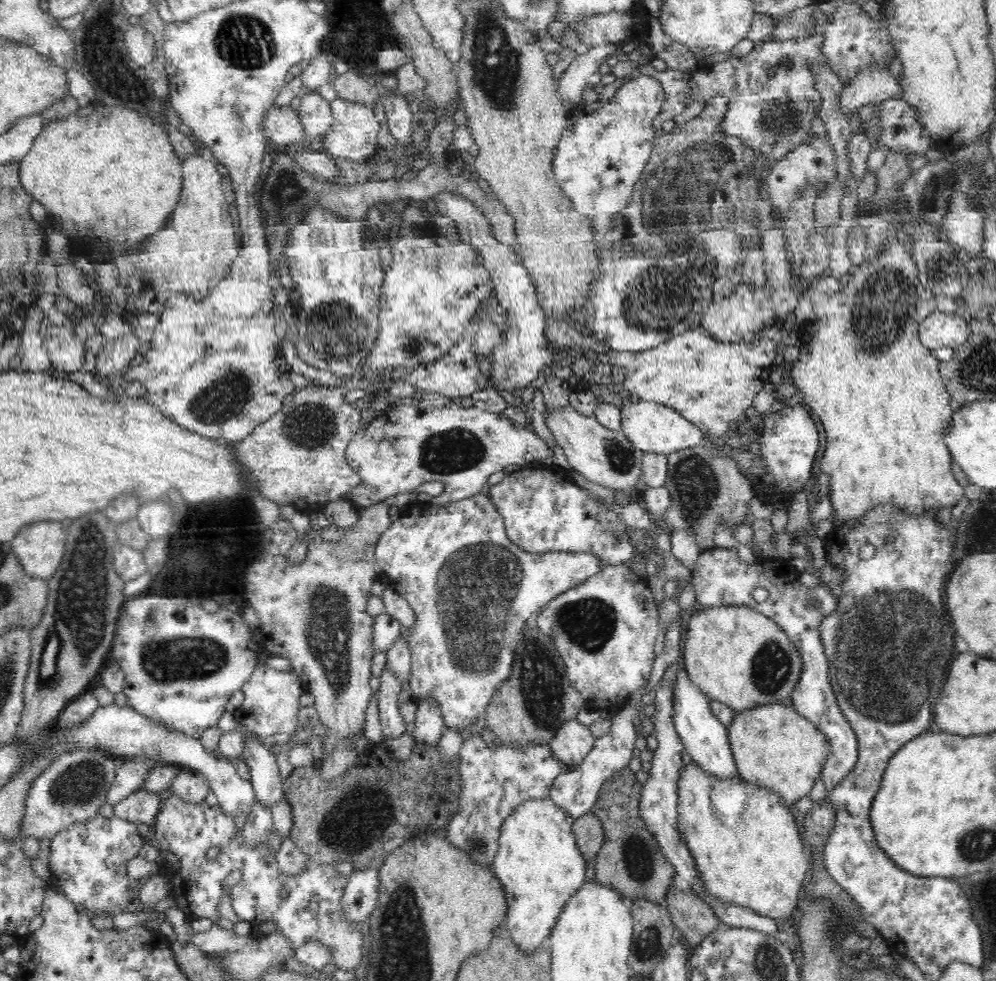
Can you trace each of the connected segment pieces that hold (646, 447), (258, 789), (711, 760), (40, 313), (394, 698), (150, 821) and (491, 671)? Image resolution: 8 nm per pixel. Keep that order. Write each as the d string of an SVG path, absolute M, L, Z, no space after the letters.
M626 402L620 407L621 431L630 444L643 453L672 454L679 450L698 446L706 441L701 430L682 418L676 411L657 402Z
M249 743L244 748L244 755L246 755L246 763L251 770L251 785L255 794L256 803L260 803L266 810L272 813L272 810L278 806L282 800L285 800L285 790L283 787L283 779L280 777L278 771L278 764L276 763L276 754L272 754L269 748L262 743Z
M682 661L678 663L678 672L671 684L671 697L672 722L692 760L716 777L741 780L731 751L728 729L712 713L711 698L708 698L708 695L704 694L704 691L700 690L700 687L688 677Z
M33 306L24 313L24 317L24 330L20 331L22 342L17 348L17 355L26 371L44 372L44 368L52 365L44 337L42 337L43 332L41 332L47 316L41 307Z
M384 668L378 691L382 734L386 739L398 738L411 729L400 713L401 695L404 694L402 684L397 682L396 677L388 669Z
M142 787L114 806L115 816L126 822L147 824L152 827L168 794L169 791L152 792Z
M479 493L449 502L447 505L434 505L430 503L415 502L401 510L398 519L391 523L383 534L380 534L378 542L376 542L376 552L374 552L375 564L382 571L387 584L396 591L402 599L408 601L408 605L414 611L415 621L411 627L404 628L404 637L408 640L411 651L411 678L409 680L411 690L407 693L409 699L418 705L426 700L433 700L436 706L439 706L441 717L444 720L445 728L449 728L452 732L461 733L464 728L474 727L476 730L482 725L482 720L496 690L500 690L500 686L510 678L512 670L515 666L516 652L520 642L524 640L524 628L526 620L532 618L536 612L539 612L546 604L550 603L554 598L560 596L565 591L572 589L574 586L581 584L589 576L596 574L602 570L600 563L596 557L590 555L570 555L567 553L549 553L549 554L528 554L518 546L512 545L506 537L506 528L501 514L495 509L492 501L488 496Z

